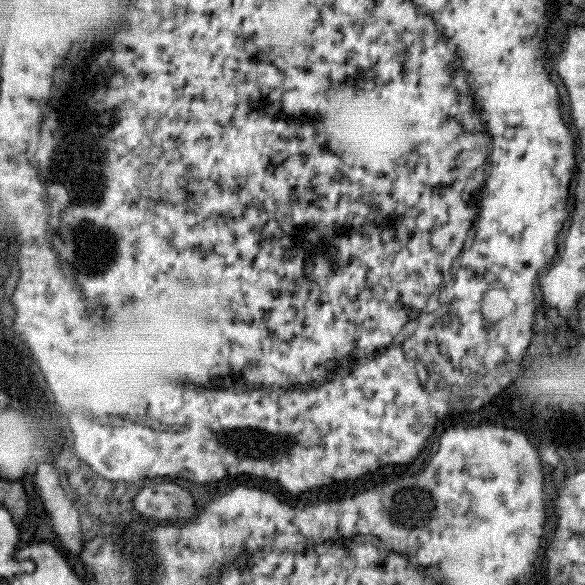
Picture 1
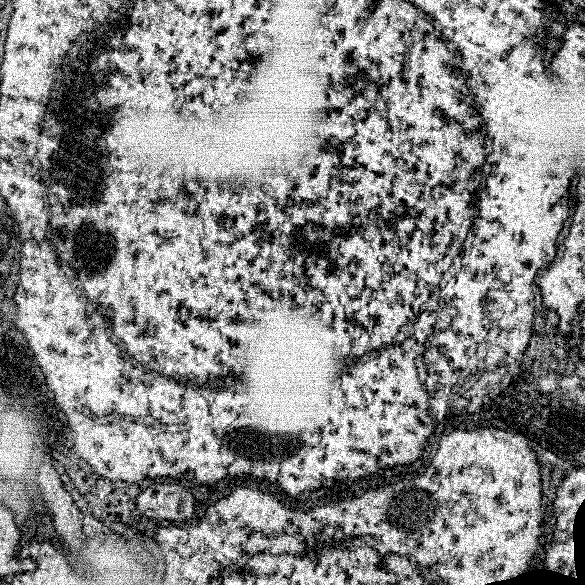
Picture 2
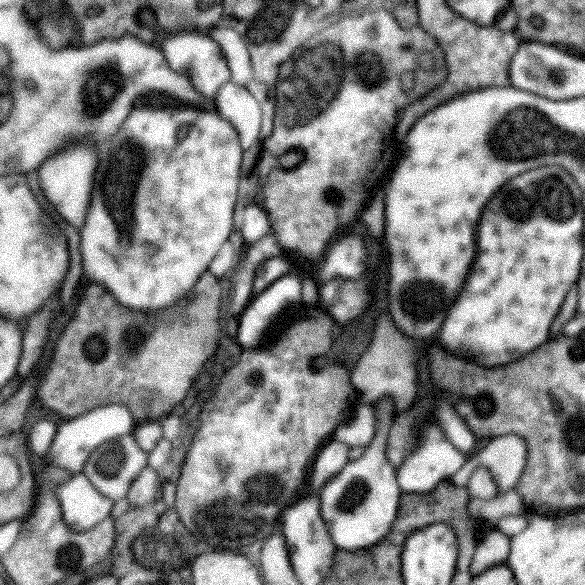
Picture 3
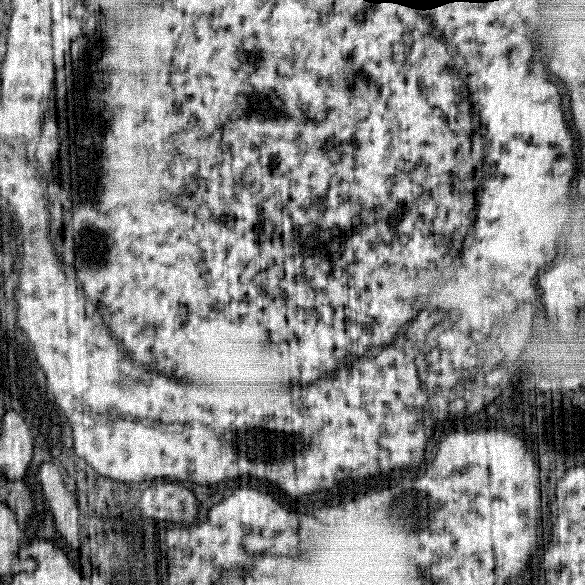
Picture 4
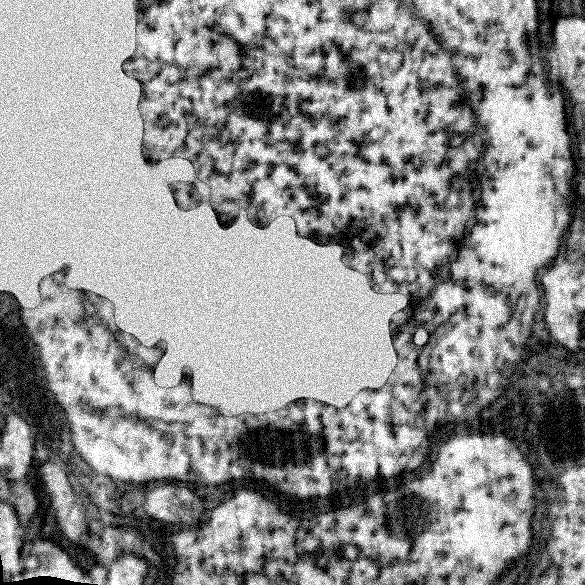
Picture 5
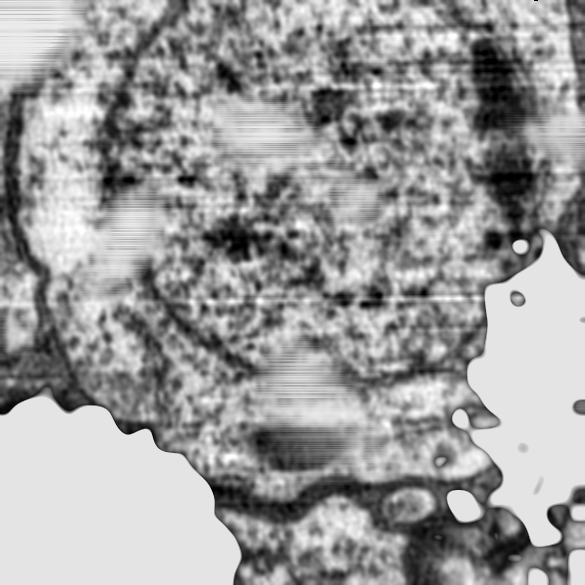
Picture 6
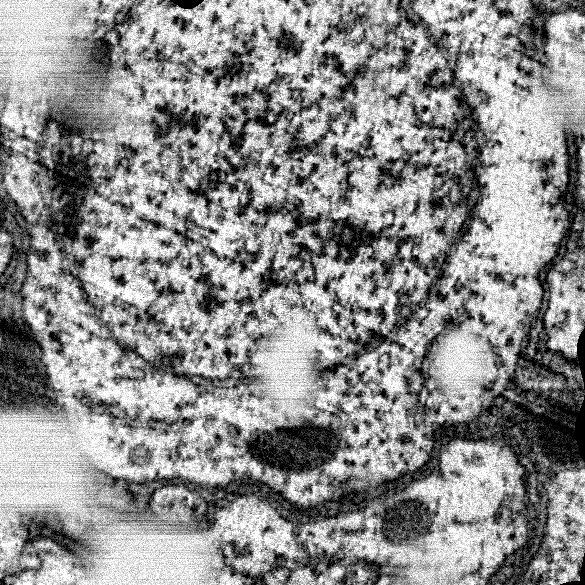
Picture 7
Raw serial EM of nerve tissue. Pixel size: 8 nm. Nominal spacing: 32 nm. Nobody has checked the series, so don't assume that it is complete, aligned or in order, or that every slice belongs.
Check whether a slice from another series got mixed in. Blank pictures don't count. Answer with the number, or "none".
3

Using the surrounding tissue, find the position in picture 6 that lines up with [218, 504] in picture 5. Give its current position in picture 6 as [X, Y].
[366, 504]

